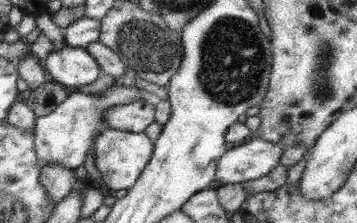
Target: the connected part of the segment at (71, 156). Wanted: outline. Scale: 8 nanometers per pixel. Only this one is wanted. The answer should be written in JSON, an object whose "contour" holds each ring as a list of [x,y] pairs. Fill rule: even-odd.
{"contour":[[[126,82],[123,85],[114,83],[107,91],[103,91],[101,95],[97,96],[82,92],[71,93],[51,114],[36,118],[33,133],[37,167],[43,169],[43,167],[47,167],[47,164],[62,165],[71,171],[82,167],[96,137],[107,128],[104,119],[105,112],[113,106],[141,100],[139,90],[131,82]]]}

